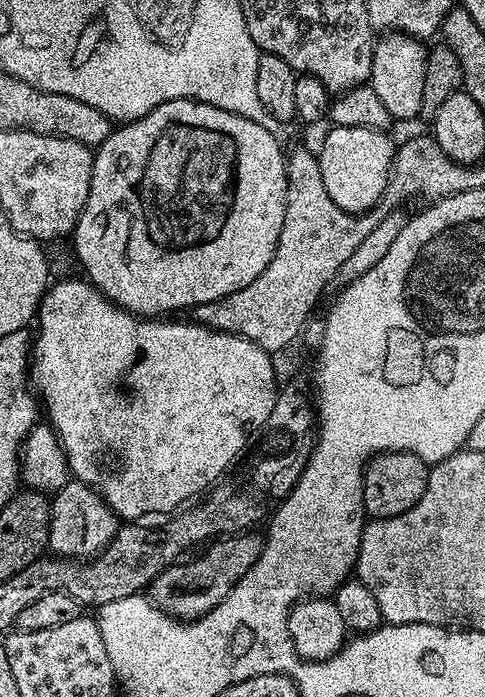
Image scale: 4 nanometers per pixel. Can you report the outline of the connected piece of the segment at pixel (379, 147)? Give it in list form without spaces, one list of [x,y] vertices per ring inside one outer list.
[[[332,126],[329,129],[320,144],[320,152],[318,148],[322,186],[342,210],[367,214],[383,201],[392,176],[392,159],[396,157],[397,145],[392,144],[388,132],[358,126]]]

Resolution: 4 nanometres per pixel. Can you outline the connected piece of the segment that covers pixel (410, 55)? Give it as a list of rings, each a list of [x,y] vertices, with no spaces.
[[[389,31],[387,34],[375,41],[372,49],[372,75],[370,83],[374,94],[386,105],[386,110],[390,110],[393,121],[417,119],[420,116],[420,107],[422,106],[422,85],[426,82],[426,58],[428,57],[428,48],[425,47],[417,37],[407,36],[405,32]]]

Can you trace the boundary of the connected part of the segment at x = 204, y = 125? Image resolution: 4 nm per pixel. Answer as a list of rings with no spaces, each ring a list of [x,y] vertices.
[[[171,100],[158,105],[142,118],[119,125],[95,149],[92,158],[90,194],[86,206],[76,223],[76,230],[70,240],[83,275],[99,288],[117,308],[133,313],[141,318],[156,318],[161,314],[176,314],[179,308],[191,309],[198,304],[215,304],[254,282],[278,246],[278,234],[282,234],[282,222],[286,218],[286,190],[288,189],[288,165],[285,149],[280,149],[277,133],[250,122],[230,110],[203,104],[200,100]]]

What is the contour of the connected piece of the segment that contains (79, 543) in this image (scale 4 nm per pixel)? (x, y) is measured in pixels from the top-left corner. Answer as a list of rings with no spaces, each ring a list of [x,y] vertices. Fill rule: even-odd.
[[[69,482],[50,500],[52,517],[48,523],[48,548],[60,558],[92,558],[116,536],[118,517],[111,506],[87,484]]]

